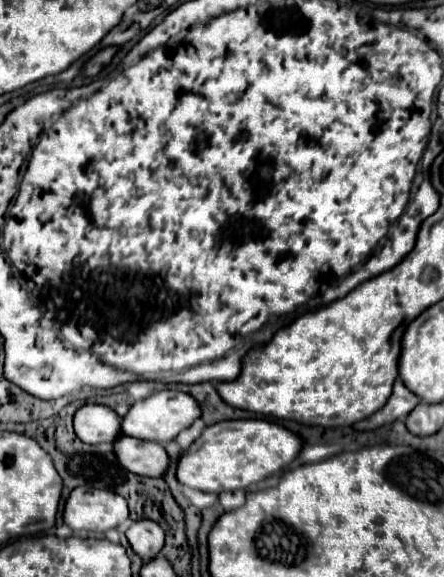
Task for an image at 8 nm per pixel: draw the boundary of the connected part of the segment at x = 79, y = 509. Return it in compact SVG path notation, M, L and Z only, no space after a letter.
M75 487L63 509L63 523L73 531L107 531L125 519L129 519L125 499L95 487Z

